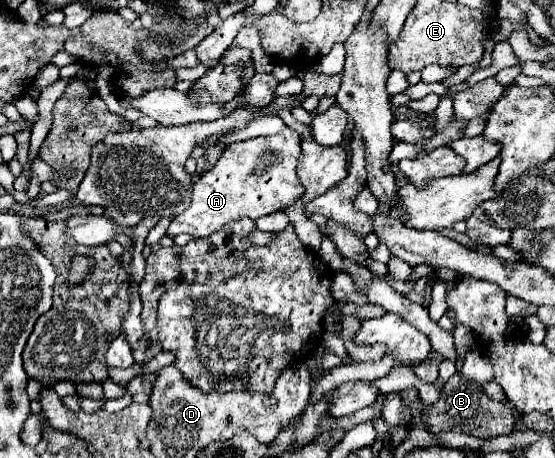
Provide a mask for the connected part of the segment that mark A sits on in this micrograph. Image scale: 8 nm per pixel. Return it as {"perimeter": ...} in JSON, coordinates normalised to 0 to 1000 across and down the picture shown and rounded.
{"perimeter":[[[514,279],[495,297],[463,297],[405,319],[391,358],[351,397],[341,459],[308,480],[301,515],[337,507],[348,520],[373,520],[423,480],[463,480],[499,459],[514,459],[546,424],[546,406],[532,380],[539,336],[542,306],[524,279]]]}

